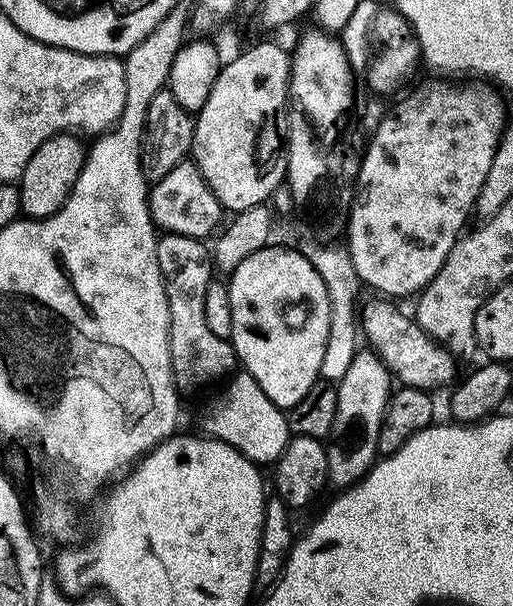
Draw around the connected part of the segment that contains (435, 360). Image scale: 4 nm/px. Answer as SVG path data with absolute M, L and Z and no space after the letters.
M377 298L365 304L360 310L360 330L368 340L367 345L388 366L393 377L403 386L418 387L420 390L433 391L434 387L450 383L456 374L455 357L426 333L409 315L402 314L395 303L384 298Z

